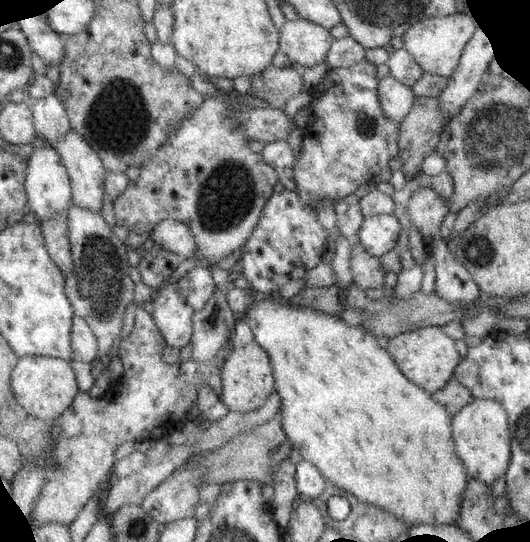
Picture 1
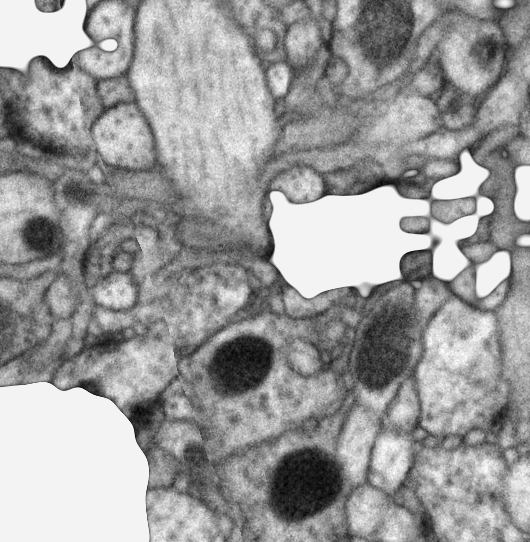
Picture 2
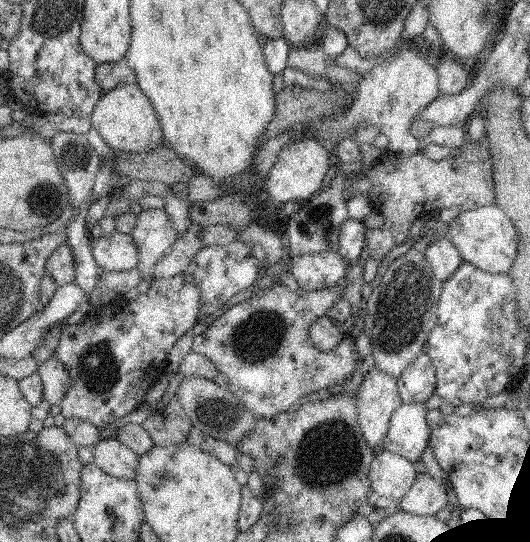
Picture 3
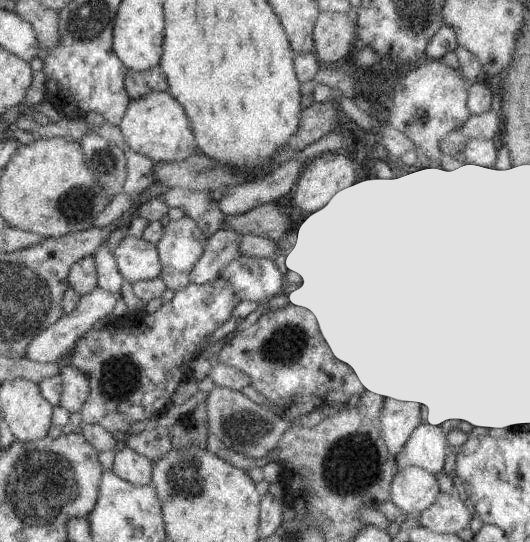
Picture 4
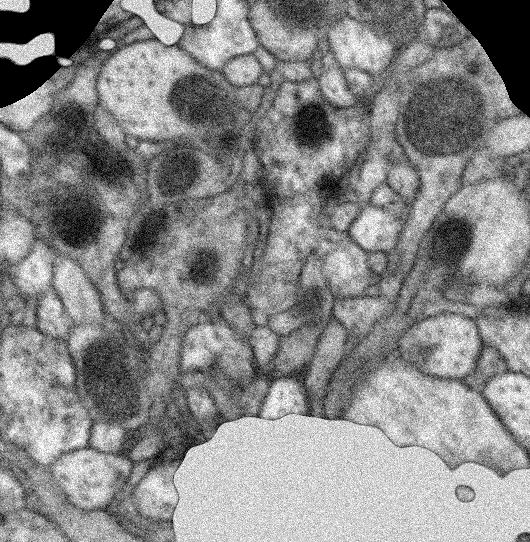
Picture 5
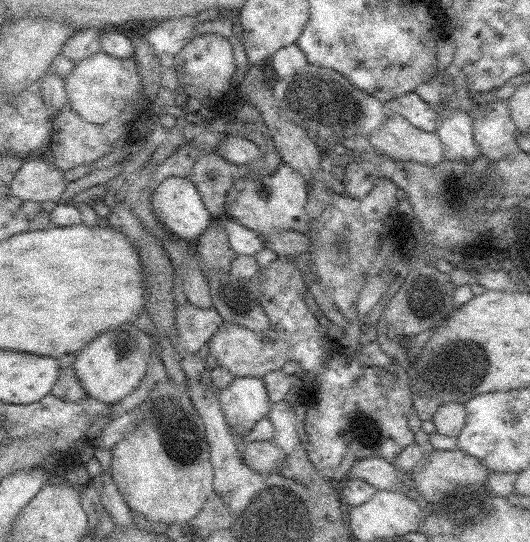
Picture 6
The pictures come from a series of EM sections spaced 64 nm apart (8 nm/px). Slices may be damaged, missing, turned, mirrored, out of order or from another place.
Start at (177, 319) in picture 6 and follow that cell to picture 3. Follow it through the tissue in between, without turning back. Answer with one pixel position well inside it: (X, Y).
(179, 209)

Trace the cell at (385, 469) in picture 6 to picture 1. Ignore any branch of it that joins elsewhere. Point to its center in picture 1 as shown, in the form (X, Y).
(395, 100)

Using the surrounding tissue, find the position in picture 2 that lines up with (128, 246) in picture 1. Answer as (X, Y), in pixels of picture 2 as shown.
(344, 365)

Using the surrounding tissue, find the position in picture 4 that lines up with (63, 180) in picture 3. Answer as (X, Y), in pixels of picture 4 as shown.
(90, 186)

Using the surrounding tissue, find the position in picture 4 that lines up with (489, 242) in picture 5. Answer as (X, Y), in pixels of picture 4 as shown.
(57, 176)

